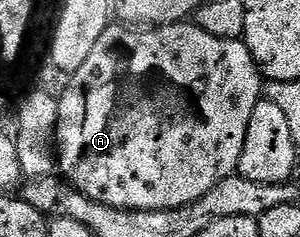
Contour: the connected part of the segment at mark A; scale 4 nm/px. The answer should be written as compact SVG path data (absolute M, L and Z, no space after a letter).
M112 22L106 30L102 30L102 38L98 38L94 50L90 50L90 58L86 58L86 62L82 62L82 66L78 66L78 70L67 77L68 85L65 86L64 93L59 93L60 109L54 137L54 144L58 149L59 171L64 171L63 179L83 196L111 208L125 208L128 212L157 212L198 202L198 198L202 198L206 190L239 169L246 130L250 126L250 114L254 114L254 106L262 98L262 73L256 67L256 59L250 54L243 39L220 38L199 28L195 22L175 22L159 26L123 23Z

